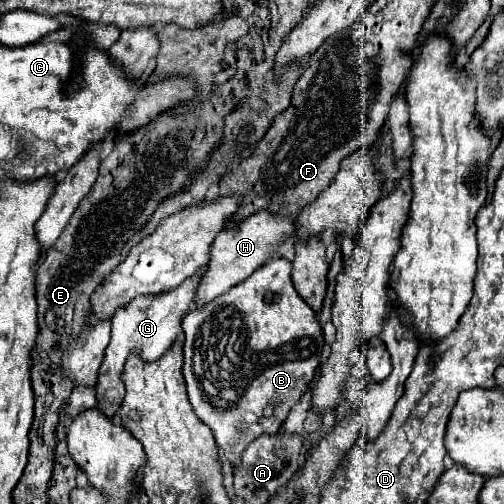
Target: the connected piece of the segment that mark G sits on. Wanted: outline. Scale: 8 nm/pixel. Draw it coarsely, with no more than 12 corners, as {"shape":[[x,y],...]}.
{"shape":[[199,277],[139,297],[113,315],[97,379],[97,407],[123,403],[131,351],[159,359],[191,311]]}

